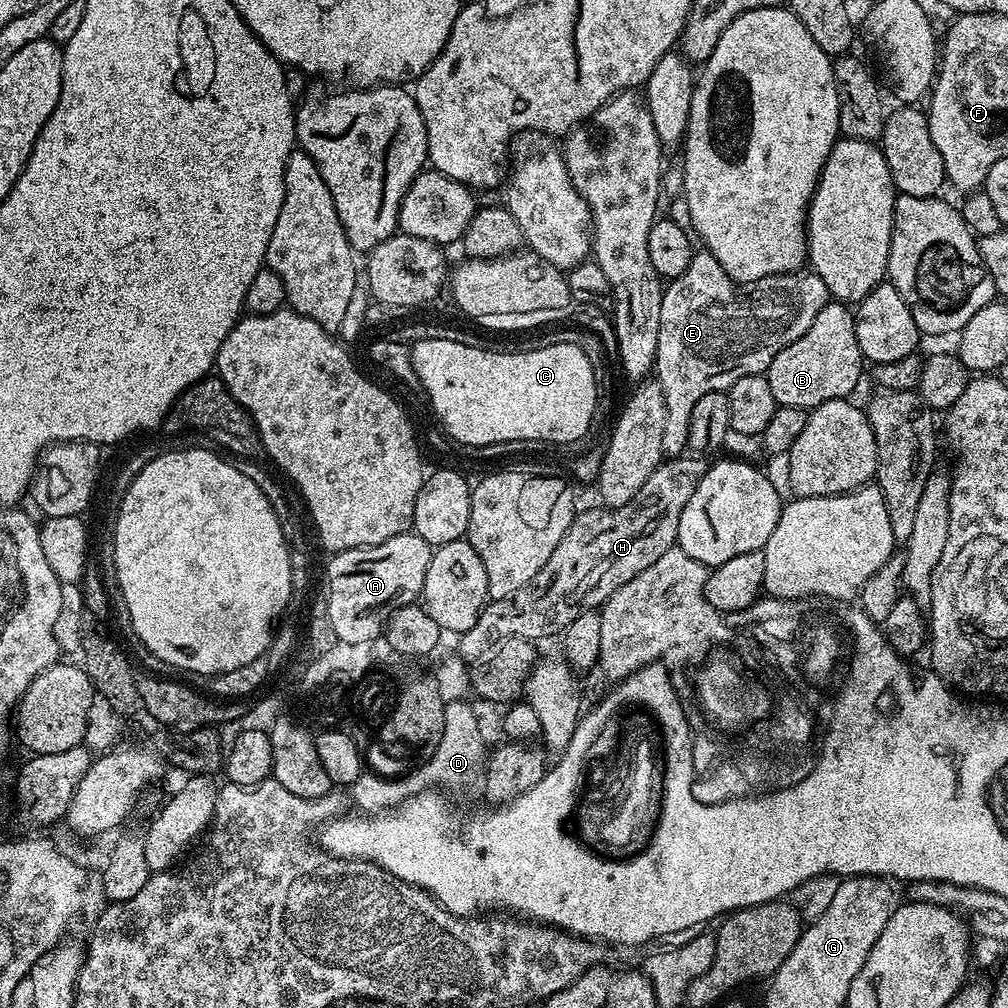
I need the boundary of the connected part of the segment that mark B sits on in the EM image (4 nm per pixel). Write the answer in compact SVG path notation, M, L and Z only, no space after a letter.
M830 302L818 312L814 326L810 326L798 342L790 342L790 346L774 354L766 375L770 394L774 394L779 407L811 410L822 406L822 402L851 397L864 367L866 361L858 346L853 309L847 304Z

